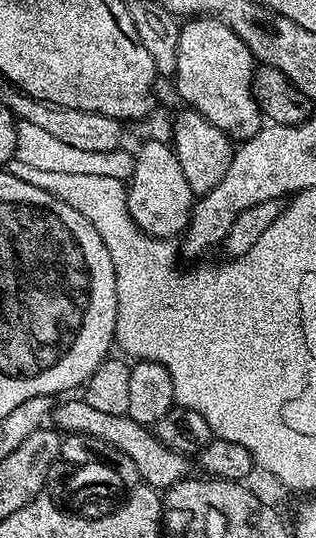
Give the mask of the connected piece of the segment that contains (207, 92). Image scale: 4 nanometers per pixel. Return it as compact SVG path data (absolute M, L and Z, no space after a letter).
M211 16L191 18L180 27L177 42L177 66L173 83L186 107L200 112L213 122L217 130L230 136L232 141L242 142L253 138L264 127L265 117L253 98L252 82L255 81L257 61L249 46L225 26L225 22Z

